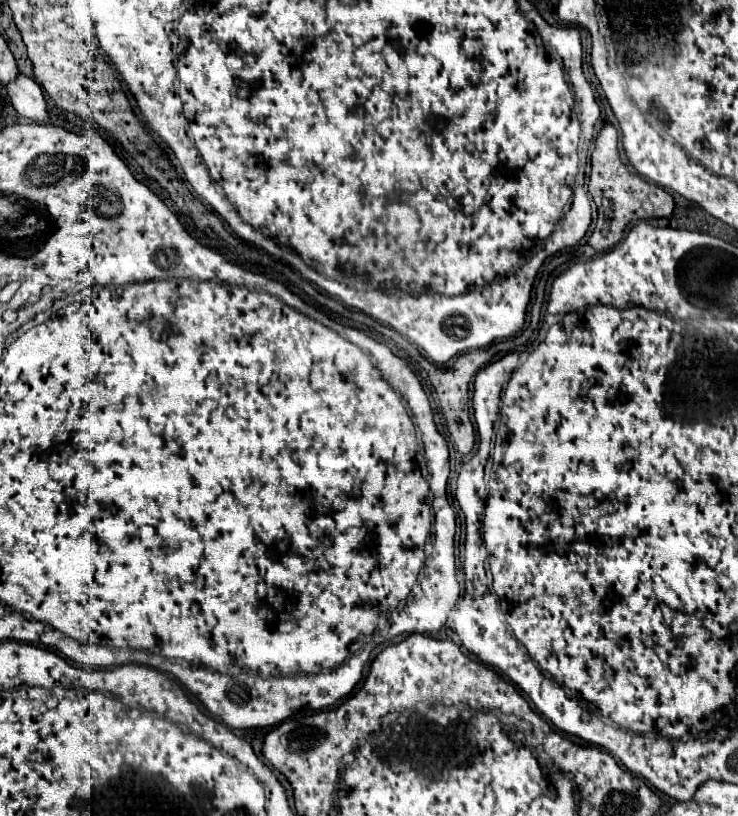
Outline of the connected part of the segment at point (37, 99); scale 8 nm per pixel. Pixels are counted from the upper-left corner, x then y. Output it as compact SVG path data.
M20 75L14 83L6 85L16 113L30 123L50 123L48 105L42 89L26 75Z

